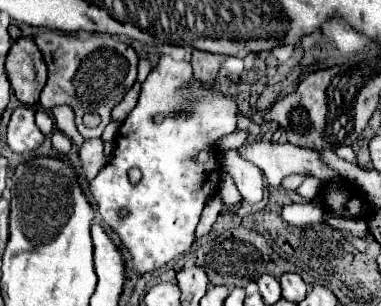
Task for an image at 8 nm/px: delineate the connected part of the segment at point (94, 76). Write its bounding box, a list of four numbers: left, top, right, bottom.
[36,31,138,139]

